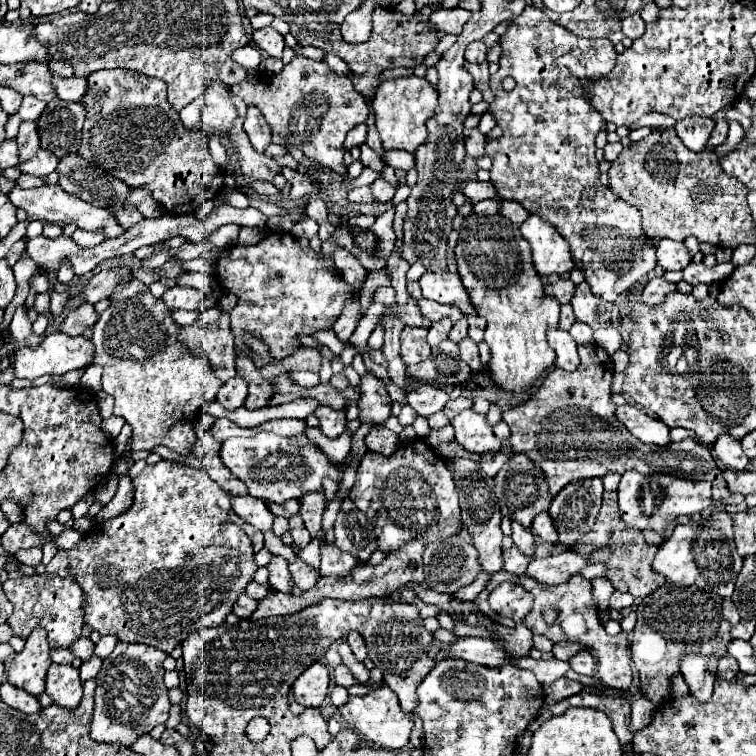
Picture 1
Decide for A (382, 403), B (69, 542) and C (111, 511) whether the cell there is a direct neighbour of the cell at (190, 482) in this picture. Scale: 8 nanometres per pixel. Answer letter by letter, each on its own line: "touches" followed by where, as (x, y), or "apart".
A: apart
B: touches (73, 546)
C: touches (126, 509)

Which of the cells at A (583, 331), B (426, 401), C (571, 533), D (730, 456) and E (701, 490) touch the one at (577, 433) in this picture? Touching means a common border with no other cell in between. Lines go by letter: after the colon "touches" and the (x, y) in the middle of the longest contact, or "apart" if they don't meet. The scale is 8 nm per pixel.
A: touches (585, 344)
B: apart
C: touches (573, 482)
D: touches (715, 458)
E: touches (648, 473)

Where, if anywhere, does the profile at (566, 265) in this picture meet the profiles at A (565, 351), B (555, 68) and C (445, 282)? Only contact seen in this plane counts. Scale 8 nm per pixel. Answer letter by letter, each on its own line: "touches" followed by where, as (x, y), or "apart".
A: apart
B: touches (559, 233)
C: apart

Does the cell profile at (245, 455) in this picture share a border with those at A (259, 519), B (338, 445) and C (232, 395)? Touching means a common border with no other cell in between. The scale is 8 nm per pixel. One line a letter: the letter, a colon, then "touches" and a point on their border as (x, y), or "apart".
A: touches (258, 498)
B: touches (329, 458)
C: apart

